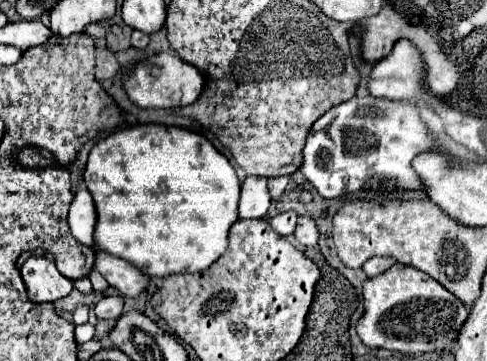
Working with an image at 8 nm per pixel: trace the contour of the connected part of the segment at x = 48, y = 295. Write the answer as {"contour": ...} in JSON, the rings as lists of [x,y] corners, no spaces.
{"contour":[[[29,257],[21,267],[21,277],[33,303],[53,303],[73,291],[73,281],[63,277],[47,257]]]}

